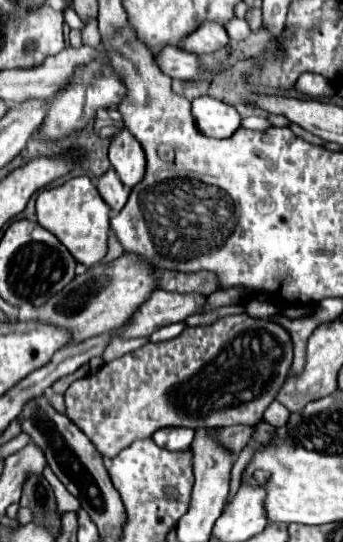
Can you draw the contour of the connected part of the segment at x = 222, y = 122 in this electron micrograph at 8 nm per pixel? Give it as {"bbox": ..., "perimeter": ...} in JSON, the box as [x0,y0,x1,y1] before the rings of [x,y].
{"bbox":[192,95,242,139],"perimeter":[[[208,95],[196,97],[192,101],[192,115],[196,119],[198,129],[206,137],[216,137],[216,139],[232,137],[242,121],[240,113],[232,105],[226,105]]]}

